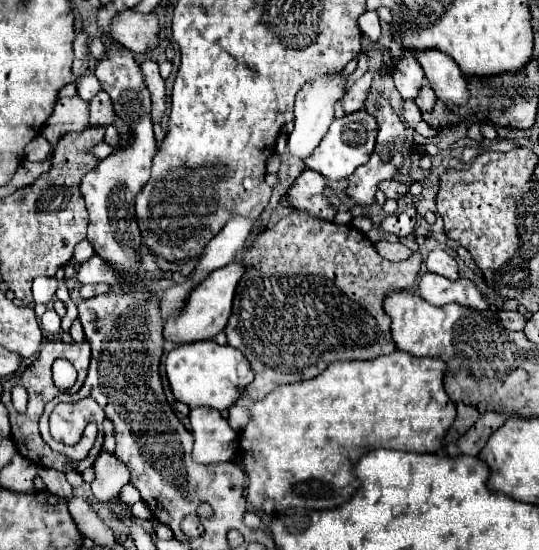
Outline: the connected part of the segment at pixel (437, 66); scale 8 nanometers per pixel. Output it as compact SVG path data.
M424 51L414 53L418 63L422 65L430 87L434 89L438 101L452 105L466 105L470 99L466 77L462 75L456 61L440 51Z

